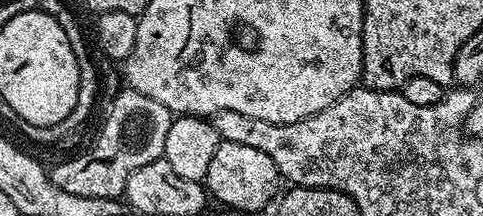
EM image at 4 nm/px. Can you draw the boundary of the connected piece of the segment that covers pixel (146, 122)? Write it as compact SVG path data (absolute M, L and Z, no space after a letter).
M124 89L113 99L109 107L109 116L101 127L101 136L93 143L93 148L86 155L78 159L69 159L57 168L52 168L51 178L59 189L66 193L75 193L75 197L103 197L104 199L121 199L125 194L127 177L135 173L135 169L143 169L143 165L151 165L151 161L162 158L167 145L167 129L171 129L175 118L174 112L167 109L167 105L159 105L155 97L147 97L143 93L132 89Z

